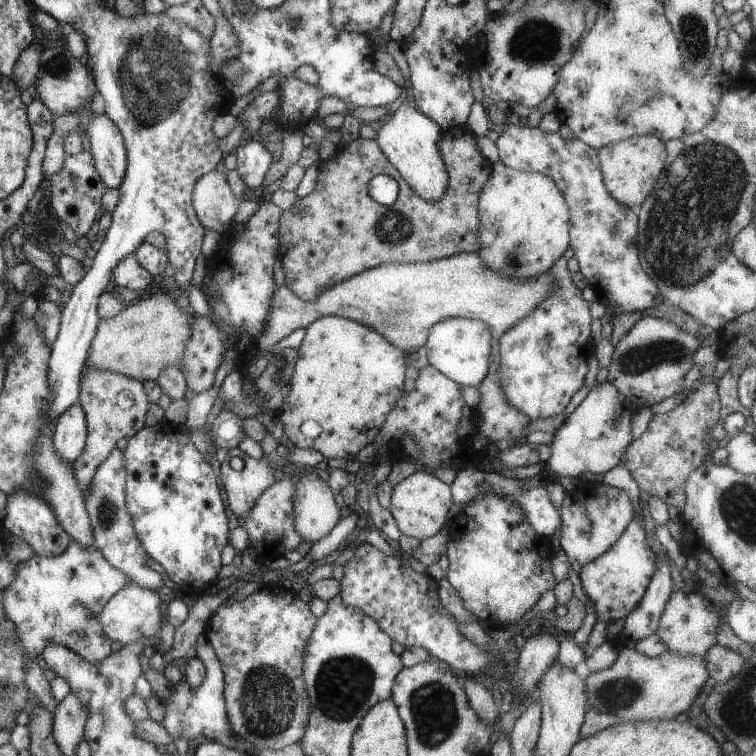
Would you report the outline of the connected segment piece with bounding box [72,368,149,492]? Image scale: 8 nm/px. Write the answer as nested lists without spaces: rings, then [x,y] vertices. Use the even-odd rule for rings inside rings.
[[[88,368],[81,374],[78,403],[84,412],[87,434],[85,446],[72,462],[72,467],[75,480],[83,492],[97,466],[115,448],[115,442],[119,438],[133,436],[146,423],[144,418],[149,400],[142,381],[111,371]]]

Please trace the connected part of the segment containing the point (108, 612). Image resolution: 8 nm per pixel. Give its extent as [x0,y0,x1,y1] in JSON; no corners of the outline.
[98,583,163,646]

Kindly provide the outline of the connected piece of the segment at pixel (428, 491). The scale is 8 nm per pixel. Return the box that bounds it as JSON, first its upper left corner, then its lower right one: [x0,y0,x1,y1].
[388,470,453,540]

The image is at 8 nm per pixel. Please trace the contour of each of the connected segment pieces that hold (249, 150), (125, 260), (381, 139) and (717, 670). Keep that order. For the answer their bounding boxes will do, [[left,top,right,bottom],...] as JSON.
[[233,141,271,188],[112,252,155,292],[376,101,448,201],[702,645,745,683]]

